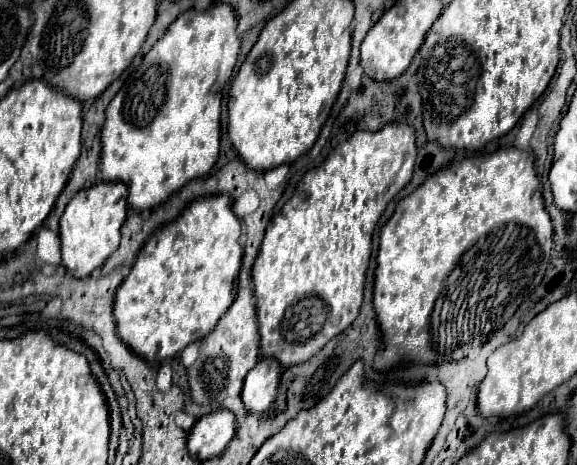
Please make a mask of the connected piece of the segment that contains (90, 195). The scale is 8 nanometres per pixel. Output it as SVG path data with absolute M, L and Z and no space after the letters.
M100 182L80 190L60 218L62 264L74 278L86 278L106 262L120 244L120 226L126 220L126 186L122 182Z

